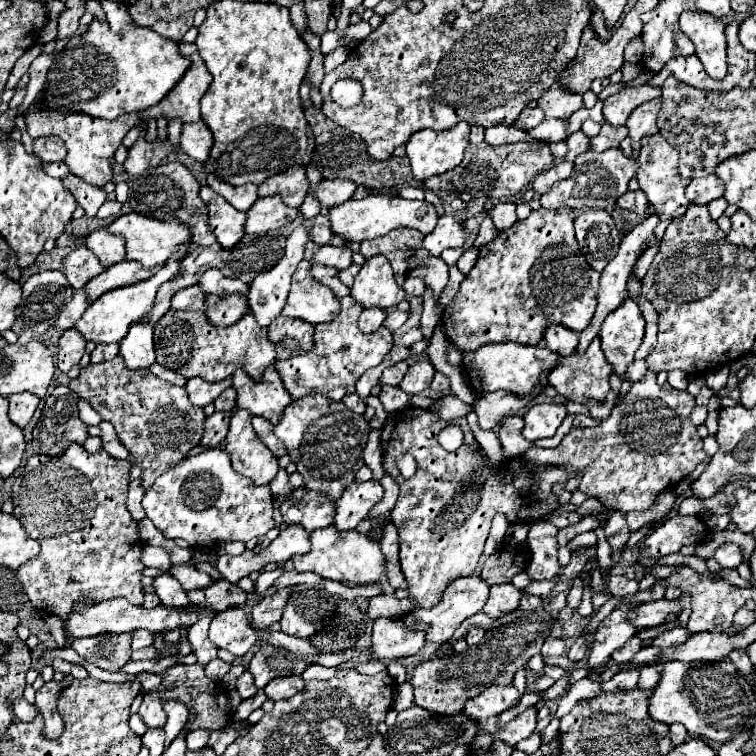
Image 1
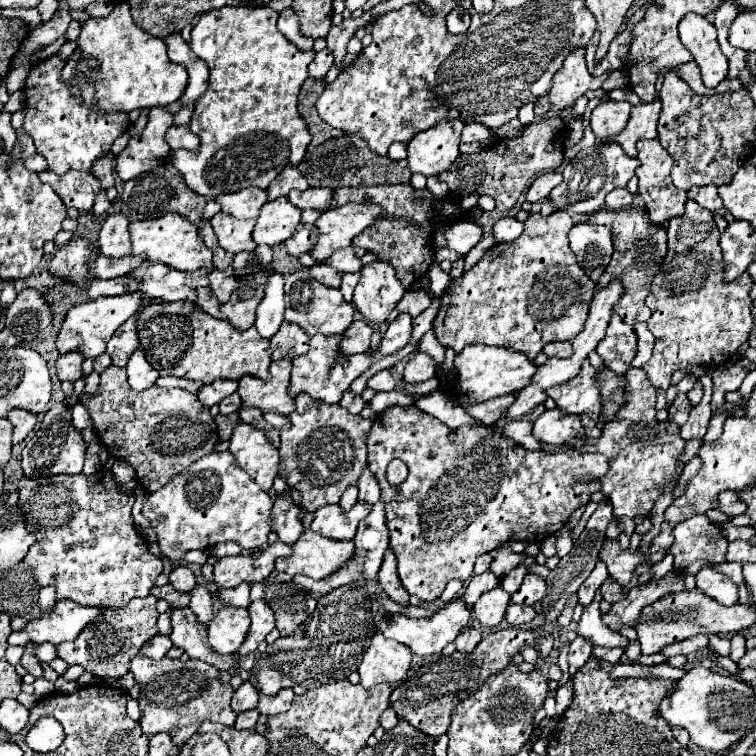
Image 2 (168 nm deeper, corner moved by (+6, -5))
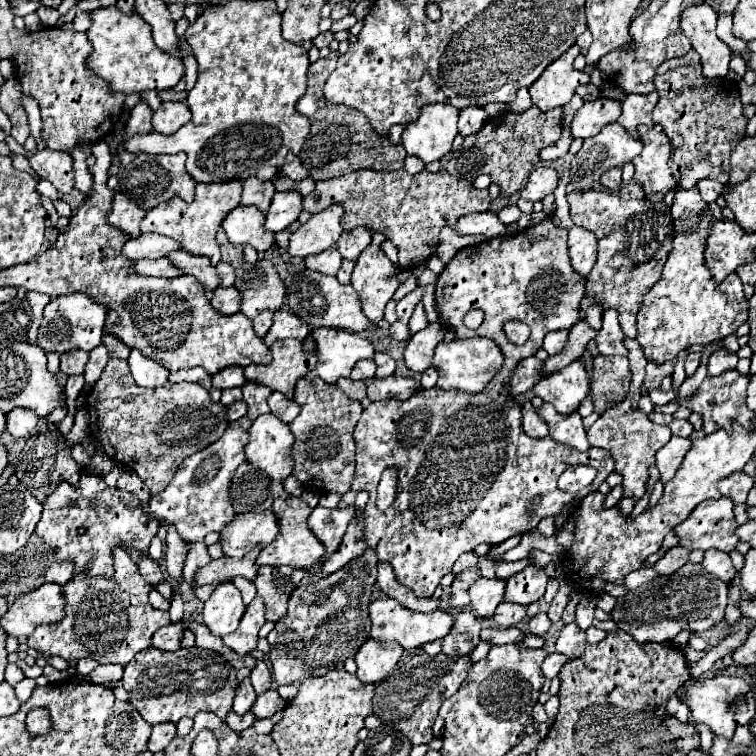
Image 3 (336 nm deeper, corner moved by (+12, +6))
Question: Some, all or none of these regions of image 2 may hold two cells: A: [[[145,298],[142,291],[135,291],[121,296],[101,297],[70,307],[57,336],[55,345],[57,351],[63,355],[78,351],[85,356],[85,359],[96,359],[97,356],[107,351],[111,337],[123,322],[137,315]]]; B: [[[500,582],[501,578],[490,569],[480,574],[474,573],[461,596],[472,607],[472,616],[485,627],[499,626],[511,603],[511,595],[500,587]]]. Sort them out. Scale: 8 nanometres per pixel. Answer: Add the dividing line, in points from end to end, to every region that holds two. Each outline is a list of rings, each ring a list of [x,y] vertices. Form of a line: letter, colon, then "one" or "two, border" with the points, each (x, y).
A: one
B: two, border (499, 586), (486, 591), (472, 606)

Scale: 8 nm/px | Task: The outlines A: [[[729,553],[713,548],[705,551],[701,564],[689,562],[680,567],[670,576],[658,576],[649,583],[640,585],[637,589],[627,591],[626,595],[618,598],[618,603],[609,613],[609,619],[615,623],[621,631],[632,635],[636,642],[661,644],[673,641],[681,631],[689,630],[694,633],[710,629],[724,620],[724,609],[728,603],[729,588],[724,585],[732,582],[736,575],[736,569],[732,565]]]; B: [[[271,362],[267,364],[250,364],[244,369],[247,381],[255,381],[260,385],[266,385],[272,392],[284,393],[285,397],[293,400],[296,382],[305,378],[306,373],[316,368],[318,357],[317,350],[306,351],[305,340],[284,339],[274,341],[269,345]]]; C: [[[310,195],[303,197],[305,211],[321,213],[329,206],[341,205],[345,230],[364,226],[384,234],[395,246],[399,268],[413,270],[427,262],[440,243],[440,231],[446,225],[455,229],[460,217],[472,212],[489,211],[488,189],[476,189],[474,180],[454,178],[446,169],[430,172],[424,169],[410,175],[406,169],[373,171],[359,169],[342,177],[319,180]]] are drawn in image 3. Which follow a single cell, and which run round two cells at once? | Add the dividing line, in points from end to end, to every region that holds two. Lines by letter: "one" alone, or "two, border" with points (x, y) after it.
A: two, border (700, 564), (712, 573), (724, 581)
B: one
C: one

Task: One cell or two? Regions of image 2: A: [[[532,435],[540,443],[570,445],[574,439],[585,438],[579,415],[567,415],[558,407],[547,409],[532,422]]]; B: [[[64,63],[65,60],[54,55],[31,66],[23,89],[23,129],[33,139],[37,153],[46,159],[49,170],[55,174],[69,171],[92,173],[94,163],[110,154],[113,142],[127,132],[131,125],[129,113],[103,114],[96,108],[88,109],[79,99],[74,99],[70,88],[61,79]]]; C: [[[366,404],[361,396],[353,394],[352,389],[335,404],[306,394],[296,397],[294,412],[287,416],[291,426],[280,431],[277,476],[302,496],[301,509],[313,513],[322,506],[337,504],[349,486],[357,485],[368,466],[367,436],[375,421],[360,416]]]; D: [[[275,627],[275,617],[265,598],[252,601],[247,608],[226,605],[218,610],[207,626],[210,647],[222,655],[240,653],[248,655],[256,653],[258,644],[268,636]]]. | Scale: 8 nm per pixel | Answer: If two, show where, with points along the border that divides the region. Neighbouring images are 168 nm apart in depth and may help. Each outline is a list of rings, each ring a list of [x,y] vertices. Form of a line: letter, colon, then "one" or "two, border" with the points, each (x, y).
A: one
B: one
C: two, border (339, 405), (351, 413), (359, 414)
D: two, border (247, 608), (250, 624), (245, 638), (236, 650), (237, 652)

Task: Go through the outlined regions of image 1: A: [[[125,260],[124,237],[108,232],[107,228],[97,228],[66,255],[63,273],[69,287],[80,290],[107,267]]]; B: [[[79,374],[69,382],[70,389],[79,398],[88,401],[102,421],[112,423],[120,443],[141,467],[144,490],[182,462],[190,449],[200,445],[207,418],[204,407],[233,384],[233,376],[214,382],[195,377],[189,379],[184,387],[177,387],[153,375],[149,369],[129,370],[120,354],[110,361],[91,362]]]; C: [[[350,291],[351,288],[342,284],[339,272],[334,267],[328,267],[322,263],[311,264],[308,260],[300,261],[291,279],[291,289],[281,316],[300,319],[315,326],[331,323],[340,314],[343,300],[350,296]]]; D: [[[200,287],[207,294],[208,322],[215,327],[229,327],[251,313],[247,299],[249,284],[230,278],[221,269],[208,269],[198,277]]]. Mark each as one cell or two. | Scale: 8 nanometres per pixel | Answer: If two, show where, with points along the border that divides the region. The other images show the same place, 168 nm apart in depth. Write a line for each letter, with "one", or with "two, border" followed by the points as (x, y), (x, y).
A: two, border (82, 244), (95, 255), (107, 266)
B: two, border (185, 386), (188, 398), (203, 408)
C: two, border (312, 264), (310, 268), (311, 274), (343, 299)
D: two, border (207, 294), (229, 295), (240, 293), (246, 296)

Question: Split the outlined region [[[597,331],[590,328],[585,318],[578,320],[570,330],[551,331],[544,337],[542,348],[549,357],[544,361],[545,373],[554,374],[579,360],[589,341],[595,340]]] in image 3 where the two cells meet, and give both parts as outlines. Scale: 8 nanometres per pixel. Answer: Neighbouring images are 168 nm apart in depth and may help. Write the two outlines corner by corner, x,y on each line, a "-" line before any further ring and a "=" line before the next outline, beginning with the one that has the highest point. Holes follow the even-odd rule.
582,317
570,328
568,342
562,352
549,356
544,361
545,373
554,374
579,360
584,350
587,349
588,342
595,340
595,337
597,337
597,331
590,328
586,319
=
569,330
551,331
544,337
542,348
549,356
562,352
568,342

